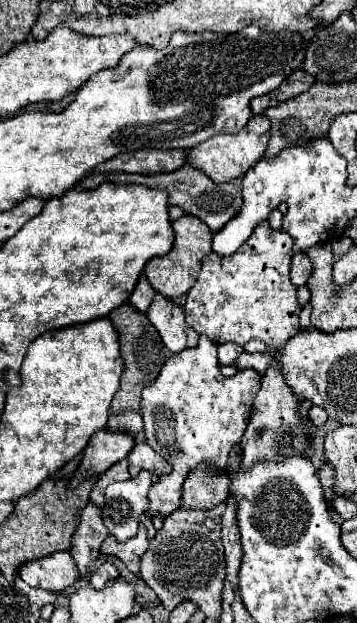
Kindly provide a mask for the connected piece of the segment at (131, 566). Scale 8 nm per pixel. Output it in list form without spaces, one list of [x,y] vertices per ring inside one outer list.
[[[138,530],[138,534],[126,542],[116,542],[116,538],[112,534],[108,534],[108,538],[102,542],[102,550],[106,554],[118,556],[130,572],[138,574],[140,568],[140,556],[144,554],[144,550],[148,550],[148,536],[144,534],[144,530]]]

